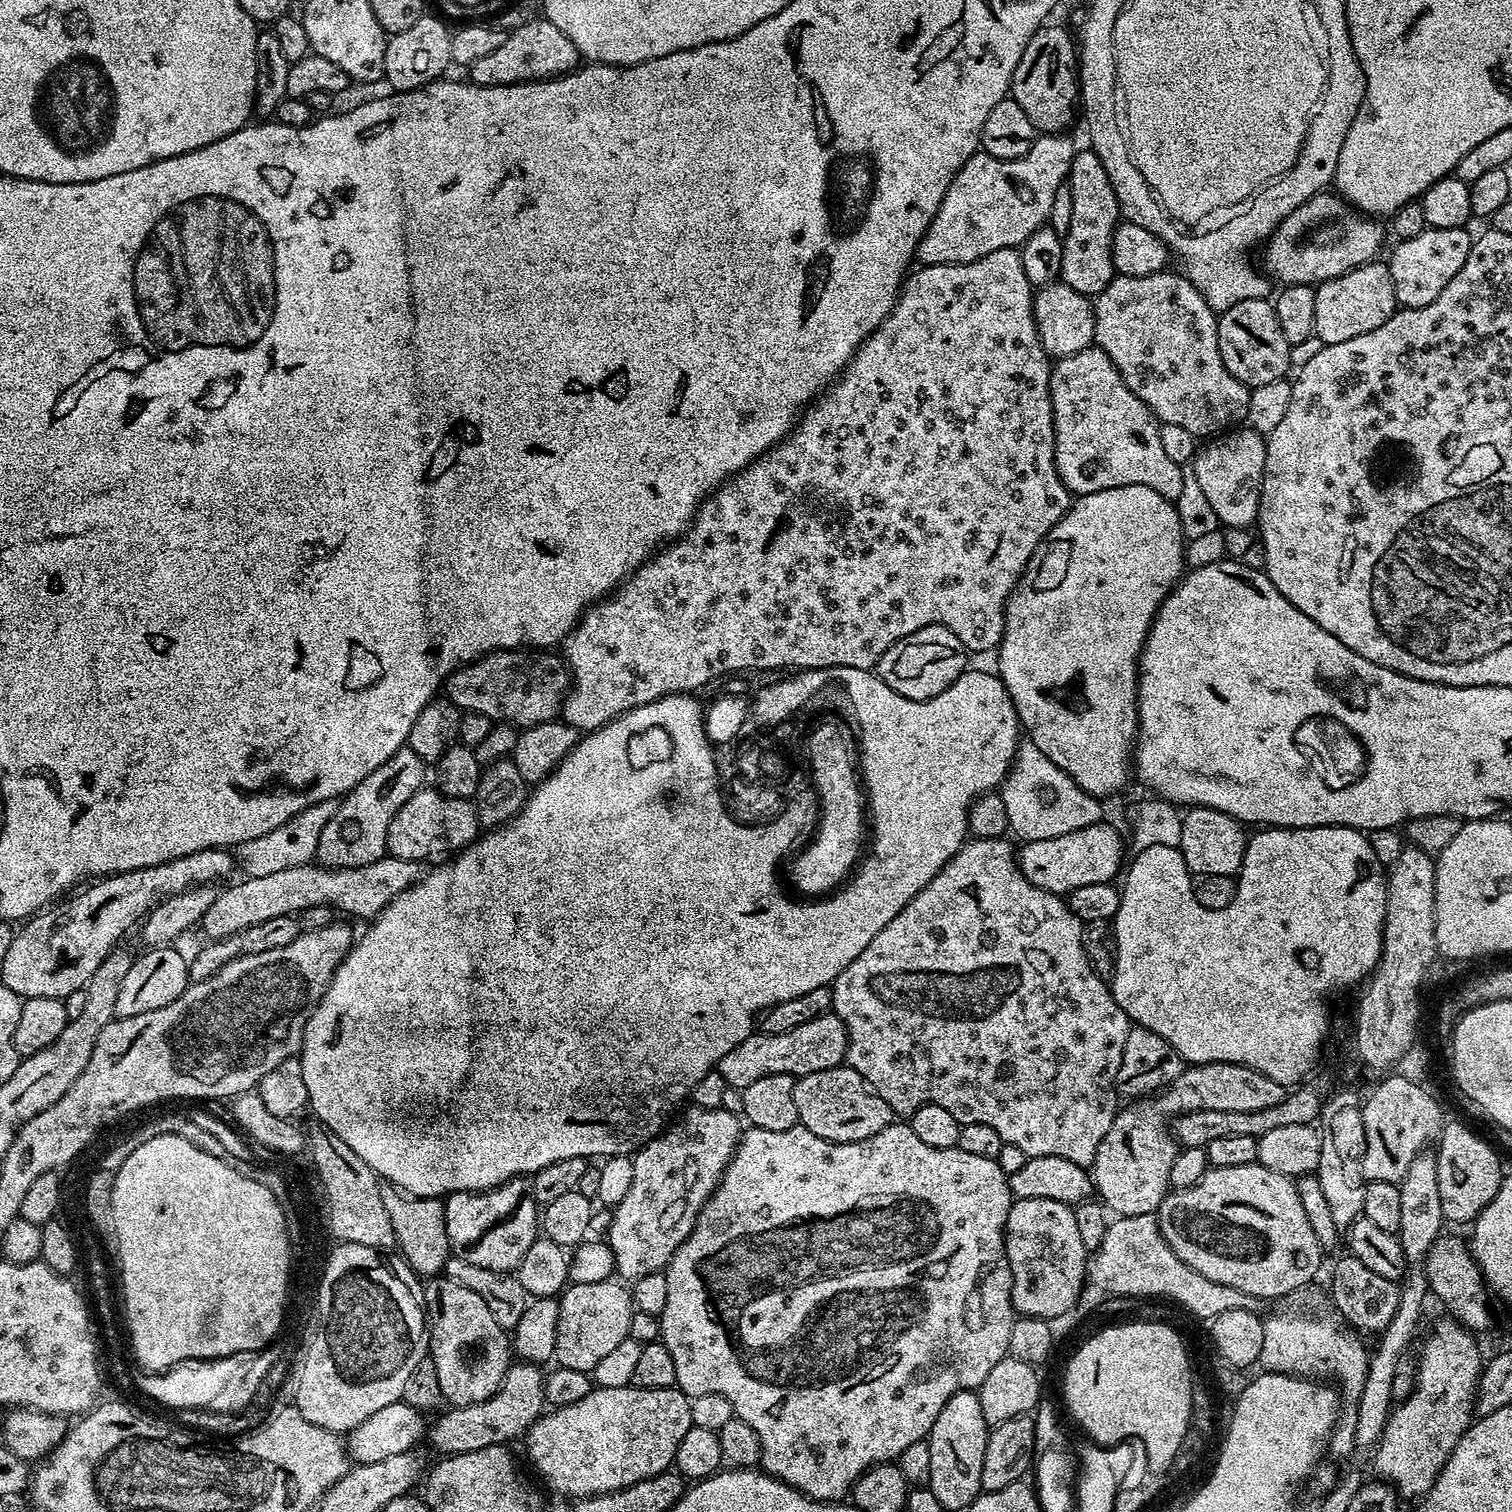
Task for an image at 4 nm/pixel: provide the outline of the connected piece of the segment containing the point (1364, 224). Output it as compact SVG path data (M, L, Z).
M1325 190L1282 218L1263 245L1263 271L1273 281L1281 280L1279 283L1284 286L1325 284L1330 278L1373 263L1379 257L1376 255L1384 244L1384 236L1386 240L1386 228L1379 219L1356 211L1347 200Z

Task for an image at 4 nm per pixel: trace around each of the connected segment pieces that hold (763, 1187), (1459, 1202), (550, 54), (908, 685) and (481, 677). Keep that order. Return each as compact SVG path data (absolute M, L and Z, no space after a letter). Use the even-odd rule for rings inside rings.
M893 1122L888 1124L876 1134L870 1134L868 1138L862 1138L856 1142L830 1142L818 1138L816 1134L810 1134L810 1130L802 1127L791 1128L790 1130L762 1130L761 1128L745 1127L739 1133L736 1147L720 1173L720 1179L711 1196L700 1205L685 1237L677 1246L675 1252L669 1257L662 1275L666 1284L666 1298L664 1308L661 1309L658 1317L658 1340L666 1346L670 1352L670 1358L674 1360L674 1374L676 1375L675 1387L679 1388L685 1396L691 1398L698 1394L720 1394L732 1407L732 1414L735 1419L741 1420L753 1431L760 1447L759 1467L775 1480L788 1484L796 1489L803 1496L811 1500L823 1500L825 1502L840 1502L849 1495L850 1487L868 1468L876 1464L895 1461L896 1457L906 1450L914 1442L924 1440L932 1425L938 1410L956 1392L966 1392L979 1388L982 1378L994 1366L994 1362L1004 1359L1008 1345L1008 1330L1012 1325L1014 1314L1008 1298L1010 1281L1005 1265L1002 1263L1002 1233L1004 1230L1004 1219L1008 1216L1008 1210L1014 1203L1014 1197L1008 1191L1006 1174L992 1156L982 1154L966 1154L958 1147L935 1148L926 1146L924 1142L915 1137L907 1123Z
M1452 1122L1445 1123L1441 1128L1435 1148L1438 1191L1444 1219L1448 1222L1453 1220L1456 1224L1471 1225L1476 1216L1482 1214L1486 1206L1490 1206L1506 1175L1505 1169L1500 1169L1500 1156L1478 1133L1471 1132L1464 1124Z
M537 18L526 22L526 26L518 26L518 30L507 33L498 46L490 54L483 55L470 65L471 83L482 86L506 86L507 84L525 84L527 80L552 80L556 76L565 76L581 63L582 57L574 46L546 18Z
M937 624L922 626L914 634L906 634L879 656L874 671L890 690L911 700L929 700L946 690L965 671L965 653L956 636Z
M505 648L485 653L465 665L454 671L442 685L453 707L473 709L494 722L511 723L520 728L551 721L570 684L567 667L557 655L542 654L536 659Z

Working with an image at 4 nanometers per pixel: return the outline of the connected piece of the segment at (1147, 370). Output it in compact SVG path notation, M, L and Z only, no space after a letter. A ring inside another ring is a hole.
M1165 270L1149 276L1113 275L1111 282L1091 301L1091 306L1095 347L1107 354L1122 382L1160 424L1182 426L1194 437L1211 438L1235 429L1247 417L1250 389L1222 366L1222 354L1218 354L1217 313L1182 274Z

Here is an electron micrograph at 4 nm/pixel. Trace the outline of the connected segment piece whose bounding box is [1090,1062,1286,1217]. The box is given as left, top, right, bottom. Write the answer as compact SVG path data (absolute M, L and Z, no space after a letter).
M1214 1062L1185 1067L1159 1094L1133 1099L1129 1108L1117 1111L1090 1165L1095 1195L1097 1192L1103 1207L1109 1213L1116 1212L1112 1214L1117 1217L1155 1213L1169 1191L1170 1166L1178 1151L1168 1125L1173 1116L1194 1110L1262 1110L1285 1095L1285 1085L1241 1064Z

